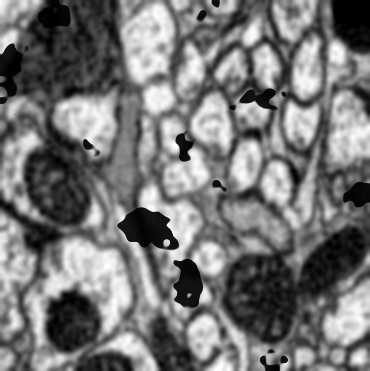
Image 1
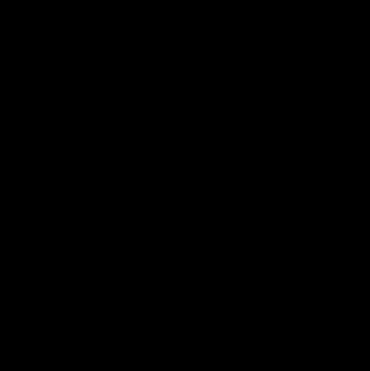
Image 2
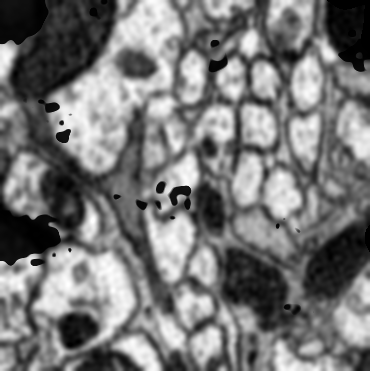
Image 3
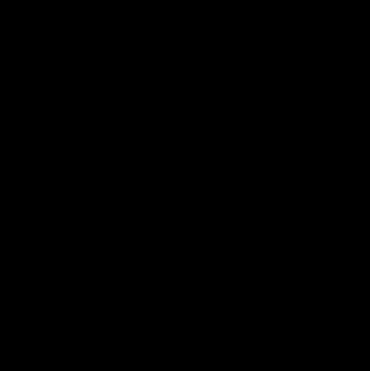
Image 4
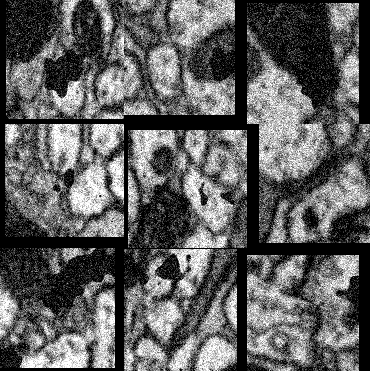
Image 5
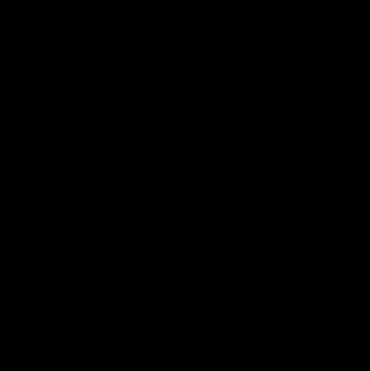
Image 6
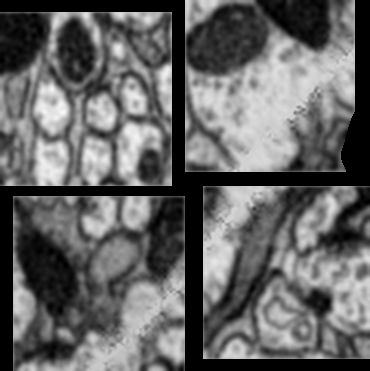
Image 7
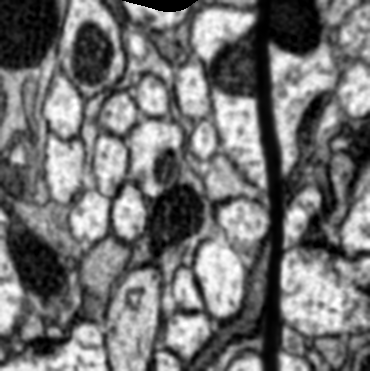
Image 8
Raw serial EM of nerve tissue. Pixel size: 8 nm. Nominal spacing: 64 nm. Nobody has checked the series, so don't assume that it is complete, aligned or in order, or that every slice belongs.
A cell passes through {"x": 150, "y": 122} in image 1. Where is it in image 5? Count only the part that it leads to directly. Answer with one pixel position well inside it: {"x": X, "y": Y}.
{"x": 220, "y": 163}

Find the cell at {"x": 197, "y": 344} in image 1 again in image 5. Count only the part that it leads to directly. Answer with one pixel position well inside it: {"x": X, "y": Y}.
{"x": 151, "y": 359}

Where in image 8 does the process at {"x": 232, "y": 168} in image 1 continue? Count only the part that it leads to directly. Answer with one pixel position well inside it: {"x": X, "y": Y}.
{"x": 129, "y": 216}

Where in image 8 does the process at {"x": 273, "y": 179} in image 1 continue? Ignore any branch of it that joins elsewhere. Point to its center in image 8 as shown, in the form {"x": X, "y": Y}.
{"x": 89, "y": 217}

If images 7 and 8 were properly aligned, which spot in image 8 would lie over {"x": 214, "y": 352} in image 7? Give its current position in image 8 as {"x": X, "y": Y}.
{"x": 223, "y": 359}

